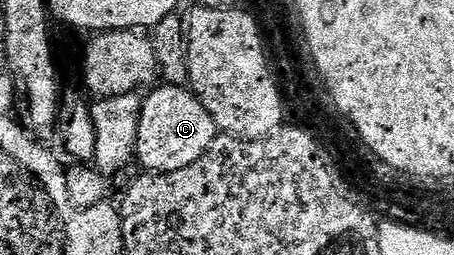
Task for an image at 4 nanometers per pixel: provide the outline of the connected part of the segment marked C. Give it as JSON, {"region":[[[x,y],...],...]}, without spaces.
{"region":[[[187,87],[156,88],[145,98],[136,120],[136,156],[149,173],[173,172],[202,158],[217,136],[216,124]]]}

